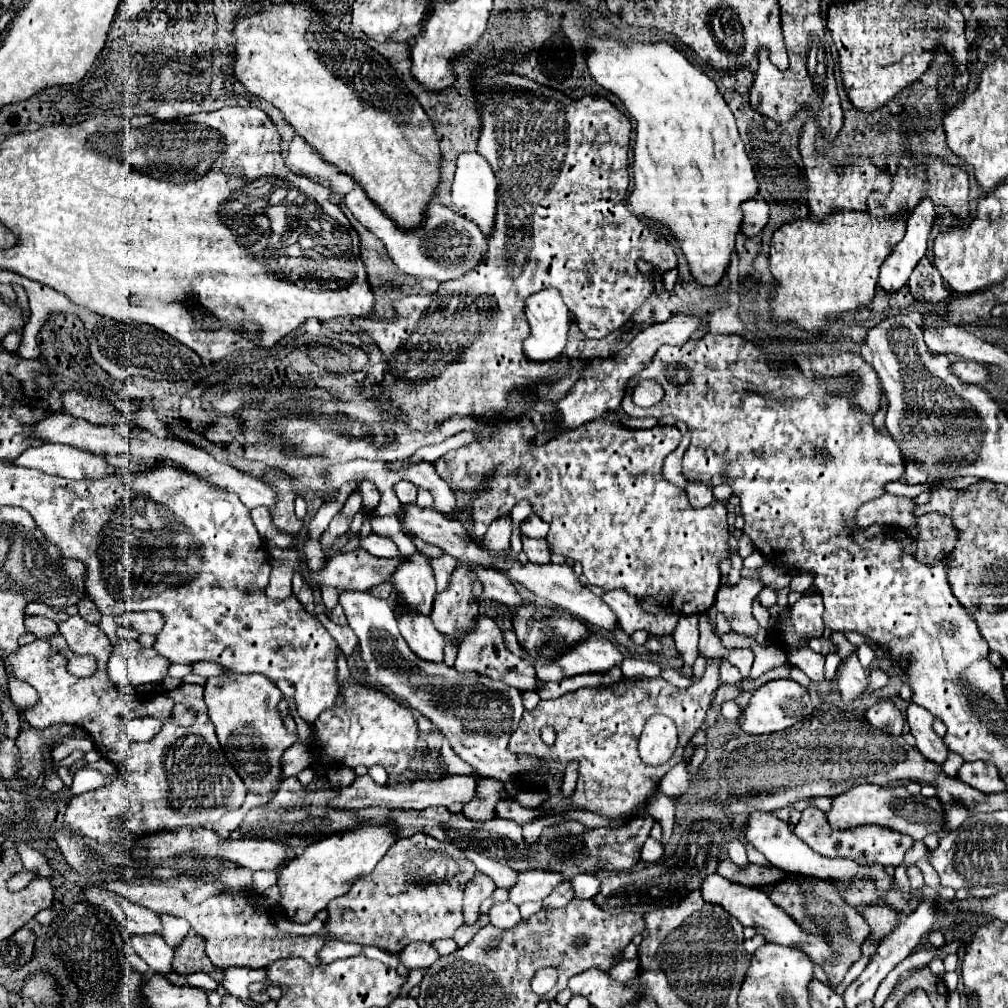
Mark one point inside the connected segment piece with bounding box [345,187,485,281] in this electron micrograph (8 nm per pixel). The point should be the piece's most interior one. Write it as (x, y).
(448, 245)

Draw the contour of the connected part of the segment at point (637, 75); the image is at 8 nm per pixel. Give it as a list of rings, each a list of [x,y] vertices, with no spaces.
[[[593,37],[587,39],[587,49],[585,49],[585,65],[589,69],[589,75],[593,77],[593,81],[597,81],[597,85],[601,85],[603,89],[611,91],[615,97],[619,97],[625,105],[625,109],[629,111],[631,119],[635,119],[637,123],[637,139],[635,139],[635,157],[633,157],[633,179],[635,179],[635,187],[631,197],[627,199],[627,203],[631,205],[629,209],[637,215],[637,217],[645,217],[655,225],[661,227],[669,227],[671,235],[681,241],[681,249],[687,257],[689,263],[689,271],[691,275],[701,283],[701,285],[715,285],[719,283],[719,279],[723,277],[723,273],[727,271],[729,263],[731,263],[731,255],[733,255],[733,247],[735,247],[735,237],[741,229],[741,221],[743,221],[743,211],[741,211],[741,203],[747,201],[749,197],[753,197],[757,193],[757,181],[755,181],[755,171],[753,171],[753,163],[745,153],[743,141],[737,133],[737,125],[735,125],[735,117],[731,113],[731,109],[727,107],[723,95],[717,91],[713,79],[709,79],[703,71],[699,71],[697,67],[693,67],[673,45],[669,45],[667,41],[621,41],[615,37]]]

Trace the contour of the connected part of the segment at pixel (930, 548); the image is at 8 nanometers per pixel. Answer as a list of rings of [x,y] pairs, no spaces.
[[[923,515],[921,517],[923,531],[909,529],[909,535],[915,535],[917,539],[917,557],[923,561],[937,561],[945,559],[957,541],[957,535],[953,533],[953,527],[945,523],[945,517],[937,515]]]

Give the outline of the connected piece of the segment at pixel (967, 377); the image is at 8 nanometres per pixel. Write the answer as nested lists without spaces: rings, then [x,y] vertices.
[[[953,361],[951,371],[959,377],[959,381],[967,385],[979,385],[989,377],[989,371],[983,365],[971,363],[971,361]]]

